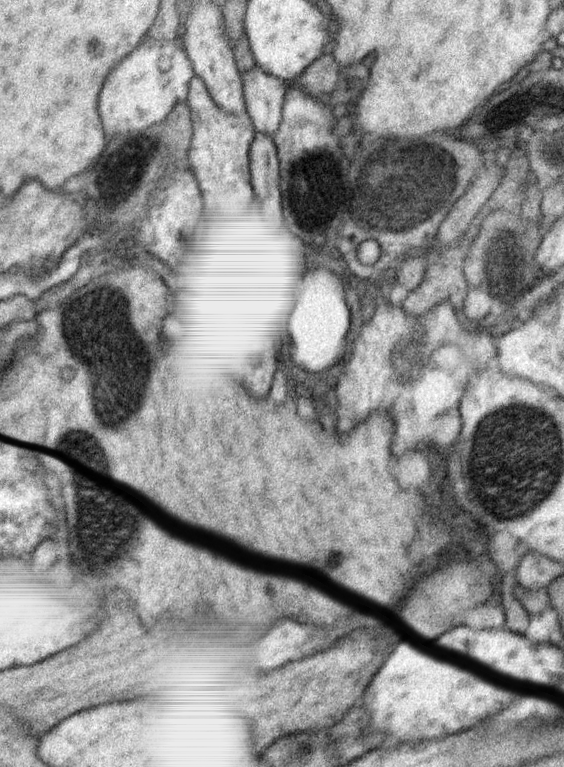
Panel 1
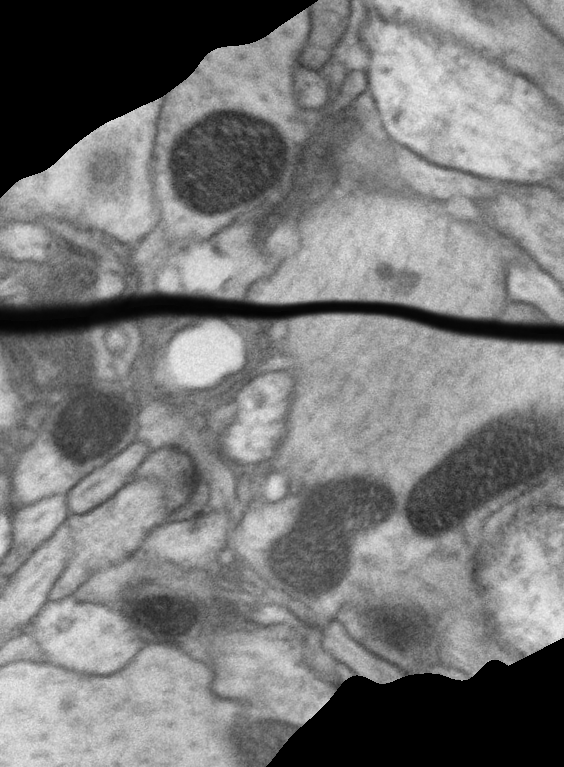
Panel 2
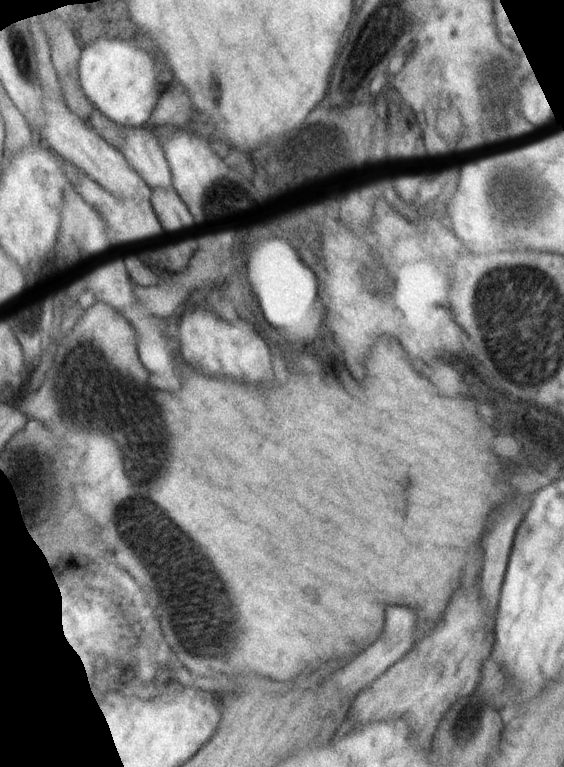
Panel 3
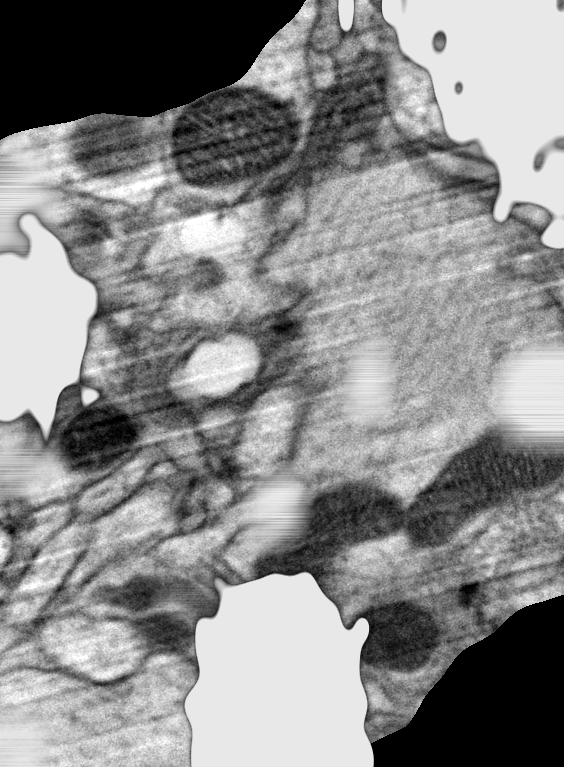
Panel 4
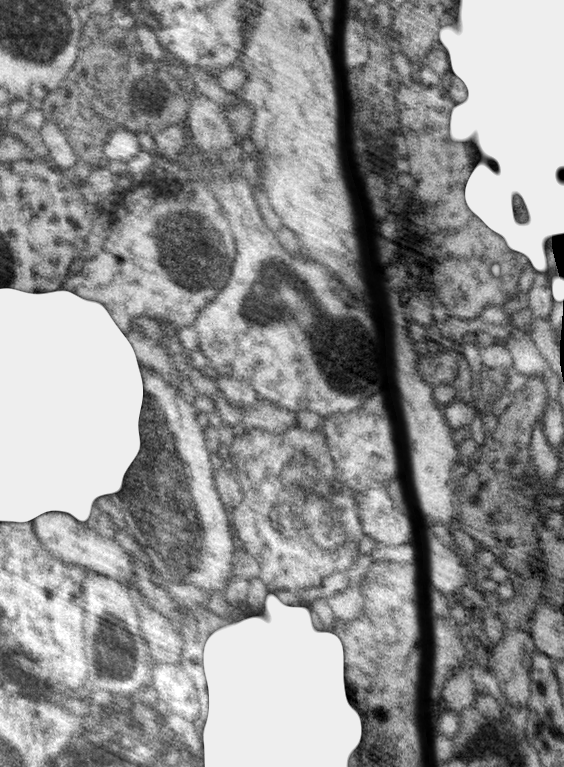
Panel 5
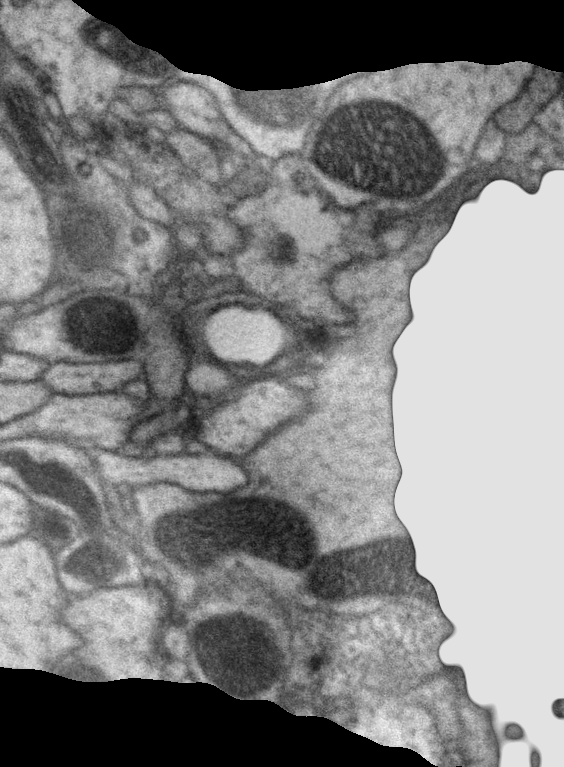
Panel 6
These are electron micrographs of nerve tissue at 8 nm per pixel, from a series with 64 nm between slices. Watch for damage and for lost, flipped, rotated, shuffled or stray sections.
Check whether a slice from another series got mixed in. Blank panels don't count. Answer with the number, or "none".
5

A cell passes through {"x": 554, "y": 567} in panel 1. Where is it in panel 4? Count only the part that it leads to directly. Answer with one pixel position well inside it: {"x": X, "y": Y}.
{"x": 321, "y": 67}

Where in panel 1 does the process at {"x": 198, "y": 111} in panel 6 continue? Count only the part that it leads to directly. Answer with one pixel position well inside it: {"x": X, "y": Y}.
{"x": 558, "y": 241}

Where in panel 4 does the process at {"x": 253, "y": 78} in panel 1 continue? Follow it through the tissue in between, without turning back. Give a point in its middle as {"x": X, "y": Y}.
{"x": 38, "y": 525}

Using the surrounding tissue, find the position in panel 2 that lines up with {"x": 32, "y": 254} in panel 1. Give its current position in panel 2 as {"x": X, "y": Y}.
{"x": 280, "y": 654}

